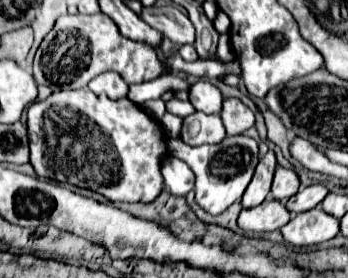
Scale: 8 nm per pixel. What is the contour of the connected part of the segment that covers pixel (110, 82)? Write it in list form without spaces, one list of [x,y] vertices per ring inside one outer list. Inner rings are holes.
[[[105,72],[89,82],[89,88],[95,94],[107,94],[109,98],[123,98],[129,92],[129,86],[115,72]]]

